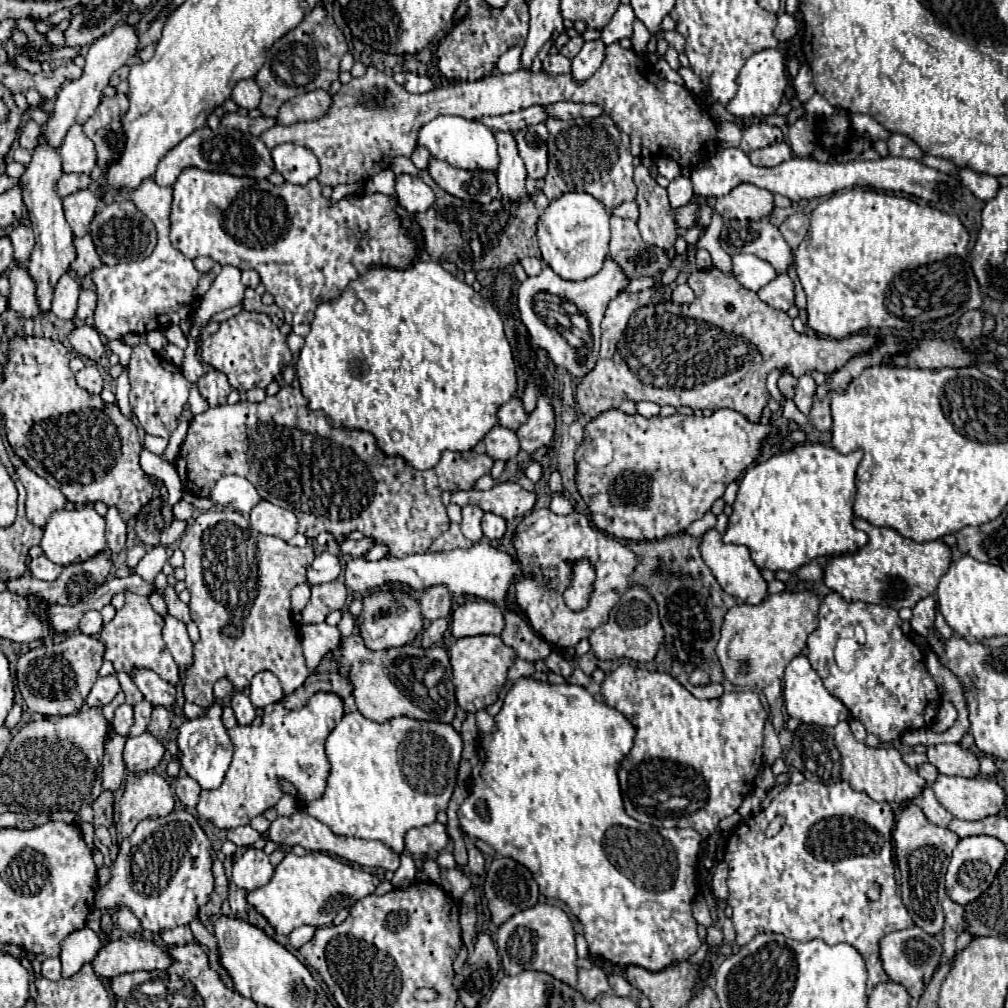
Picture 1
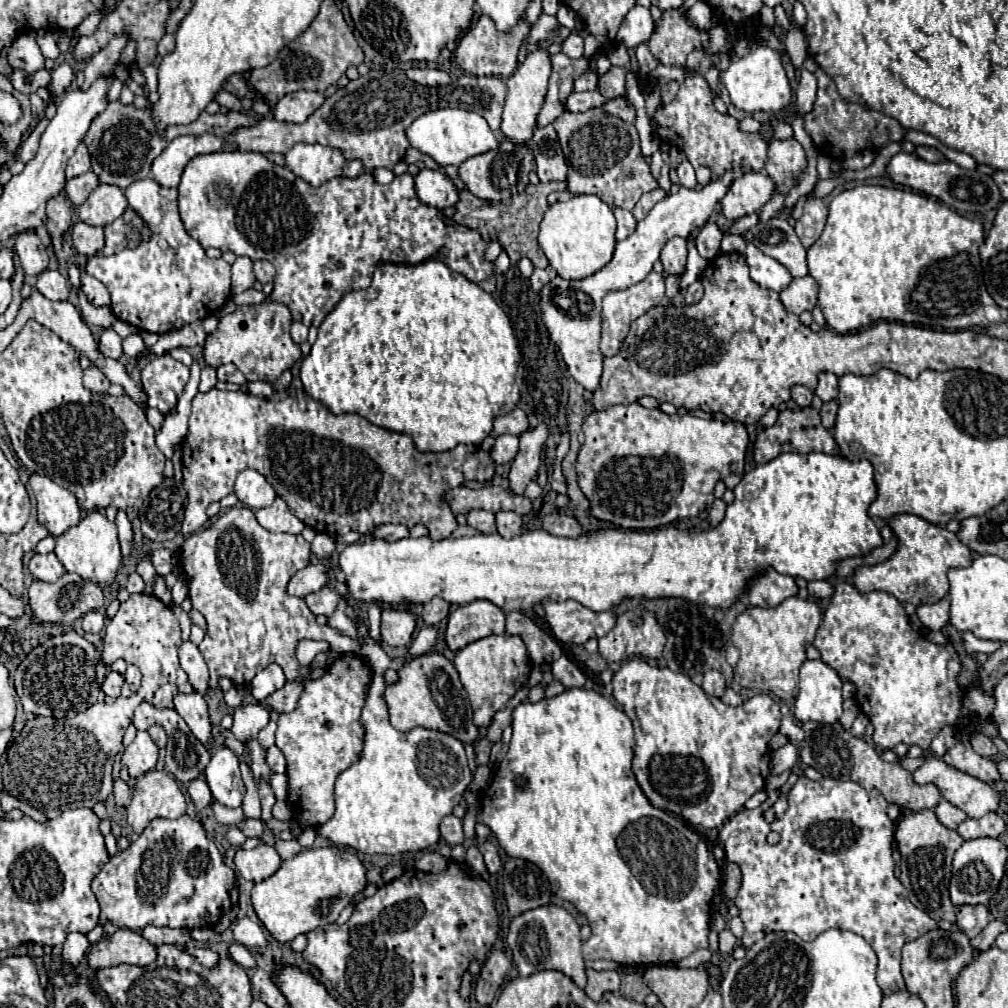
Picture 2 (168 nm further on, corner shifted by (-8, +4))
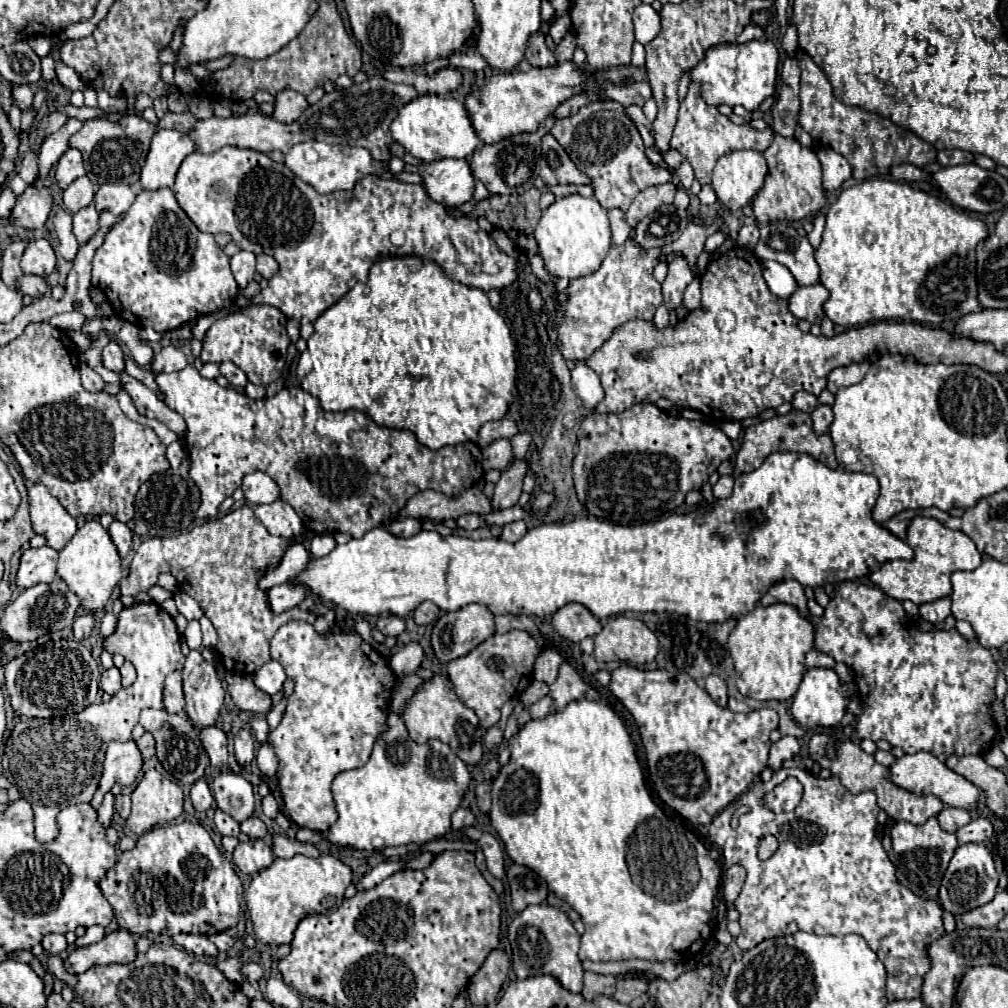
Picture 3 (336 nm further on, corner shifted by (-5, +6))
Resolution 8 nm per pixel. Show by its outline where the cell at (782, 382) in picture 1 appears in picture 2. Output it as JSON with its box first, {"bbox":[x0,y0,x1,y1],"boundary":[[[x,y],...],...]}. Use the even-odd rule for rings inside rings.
{"bbox":[792,385,814,407],"boundary":[[[802,385],[792,387],[792,399],[794,399],[800,407],[810,407],[812,397],[814,397],[814,393],[812,393],[808,387],[802,387]]]}

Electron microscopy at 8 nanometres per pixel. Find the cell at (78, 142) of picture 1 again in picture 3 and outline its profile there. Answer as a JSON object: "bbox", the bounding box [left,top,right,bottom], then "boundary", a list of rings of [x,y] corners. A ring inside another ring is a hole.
{"bbox":[55,149,85,189],"boundary":[[[69,149],[61,159],[59,159],[59,165],[55,167],[55,179],[57,179],[57,185],[61,189],[65,189],[71,181],[79,179],[85,175],[85,167],[83,167],[83,159],[81,159],[81,153],[77,149]]]}

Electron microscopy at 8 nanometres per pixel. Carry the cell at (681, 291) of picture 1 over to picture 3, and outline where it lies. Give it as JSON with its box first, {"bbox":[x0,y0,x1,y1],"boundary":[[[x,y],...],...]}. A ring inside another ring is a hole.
{"bbox":[683,277,701,309],"boundary":[[[695,277],[695,279],[687,285],[687,289],[685,289],[683,305],[685,305],[687,309],[697,309],[699,303],[701,303],[701,287],[699,287],[699,279]]]}

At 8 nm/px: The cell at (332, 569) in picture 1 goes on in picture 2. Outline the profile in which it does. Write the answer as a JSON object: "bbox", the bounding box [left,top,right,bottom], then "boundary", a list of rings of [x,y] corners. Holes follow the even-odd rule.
{"bbox":[288,563,328,599],"boundary":[[[324,563],[318,565],[308,565],[306,569],[298,571],[290,583],[288,583],[288,595],[296,595],[300,599],[308,597],[310,593],[316,593],[322,589],[328,581],[328,569]]]}

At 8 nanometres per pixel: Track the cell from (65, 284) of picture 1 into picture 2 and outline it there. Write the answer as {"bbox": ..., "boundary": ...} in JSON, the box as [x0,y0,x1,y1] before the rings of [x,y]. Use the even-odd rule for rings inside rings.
{"bbox":[36,271,68,301],"boundary":[[[44,271],[38,277],[36,289],[50,301],[66,301],[68,299],[68,279],[60,271]]]}

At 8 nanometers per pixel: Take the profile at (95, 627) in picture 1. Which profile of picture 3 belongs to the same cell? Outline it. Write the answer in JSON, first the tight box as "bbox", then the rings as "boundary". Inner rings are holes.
{"bbox":[73,613,95,639],"boundary":[[[83,613],[75,619],[73,623],[73,633],[75,633],[75,639],[87,639],[91,635],[91,629],[95,625],[95,619],[91,613]]]}

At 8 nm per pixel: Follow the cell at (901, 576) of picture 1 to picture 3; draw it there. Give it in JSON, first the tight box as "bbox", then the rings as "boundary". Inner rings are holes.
{"bbox":[869,517,983,605],"boundary":[[[913,517],[907,529],[907,545],[913,549],[915,557],[911,561],[887,561],[881,565],[881,569],[873,571],[869,575],[869,581],[877,585],[883,593],[897,601],[913,601],[915,605],[923,605],[941,597],[947,597],[951,593],[951,573],[953,571],[971,571],[981,565],[983,557],[977,551],[975,543],[959,531],[953,531],[945,525],[941,525],[937,519],[931,517]]]}

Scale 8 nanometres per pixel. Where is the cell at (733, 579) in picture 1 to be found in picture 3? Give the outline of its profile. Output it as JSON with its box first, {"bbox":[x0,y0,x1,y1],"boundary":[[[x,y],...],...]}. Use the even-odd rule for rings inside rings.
{"bbox":[759,579,807,615],"boundary":[[[783,579],[783,581],[777,581],[765,595],[763,599],[759,601],[763,607],[767,605],[773,605],[773,603],[789,603],[789,605],[795,605],[803,615],[807,615],[807,599],[805,599],[805,593],[803,593],[803,587],[799,581],[795,579]]]}

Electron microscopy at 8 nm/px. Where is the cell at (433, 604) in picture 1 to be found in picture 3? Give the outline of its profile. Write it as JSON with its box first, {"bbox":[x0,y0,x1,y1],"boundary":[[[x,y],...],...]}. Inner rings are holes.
{"bbox":[413,601,441,625],"boundary":[[[425,601],[425,603],[421,603],[421,605],[415,609],[413,619],[415,619],[415,623],[417,623],[417,625],[429,625],[429,623],[437,621],[439,613],[441,613],[441,611],[439,611],[439,607],[437,607],[435,603]]]}

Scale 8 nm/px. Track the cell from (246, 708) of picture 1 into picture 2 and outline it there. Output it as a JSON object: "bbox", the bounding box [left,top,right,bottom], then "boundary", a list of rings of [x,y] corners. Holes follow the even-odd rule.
{"bbox":[232,703,270,743],"boundary":[[[260,703],[254,705],[242,705],[234,711],[234,725],[232,725],[232,735],[240,741],[246,743],[258,735],[260,729],[264,729],[270,721],[268,709]]]}

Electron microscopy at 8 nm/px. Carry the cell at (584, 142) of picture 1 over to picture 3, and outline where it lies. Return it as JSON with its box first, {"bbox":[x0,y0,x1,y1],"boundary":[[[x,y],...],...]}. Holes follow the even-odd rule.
{"bbox":[551,101,671,211],"boundary":[[[591,101],[575,115],[557,119],[551,135],[567,151],[575,167],[589,177],[593,195],[603,209],[619,207],[627,211],[639,191],[671,181],[671,173],[667,169],[659,169],[649,163],[637,127],[625,115],[625,107],[615,101]]]}

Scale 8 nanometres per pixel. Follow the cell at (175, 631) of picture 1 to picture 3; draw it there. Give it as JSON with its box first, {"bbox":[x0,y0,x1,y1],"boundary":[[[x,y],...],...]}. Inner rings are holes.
{"bbox":[183,651,223,729],"boundary":[[[189,651],[183,665],[183,693],[187,701],[187,715],[201,729],[215,725],[223,705],[223,687],[215,667],[205,663],[199,651]]]}

